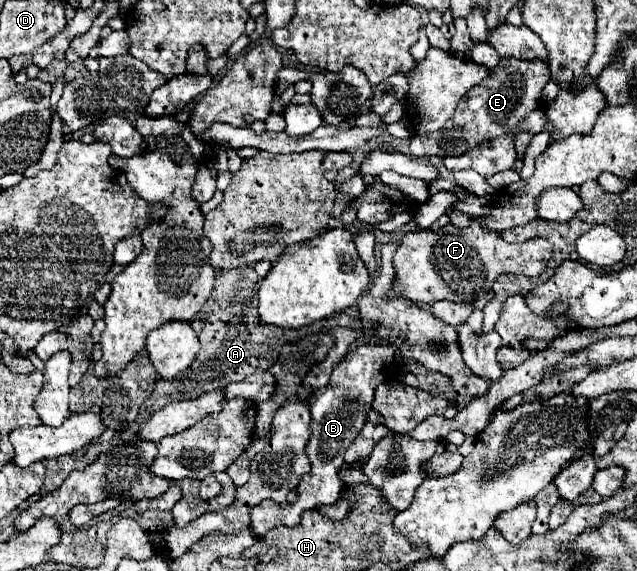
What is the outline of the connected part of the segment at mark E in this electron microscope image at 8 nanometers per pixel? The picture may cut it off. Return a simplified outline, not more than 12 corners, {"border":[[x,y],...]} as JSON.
{"border":[[502,58],[414,156],[462,156],[542,102],[548,62]]}

